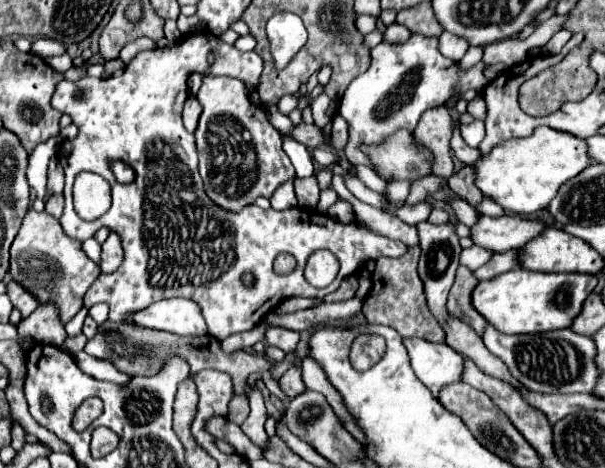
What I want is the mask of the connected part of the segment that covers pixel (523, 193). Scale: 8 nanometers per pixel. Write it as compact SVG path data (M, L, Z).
M537 127L531 137L499 143L499 147L493 147L491 153L473 163L475 185L481 189L481 193L515 215L529 215L545 209L559 187L567 179L581 173L587 165L587 143L551 127Z

